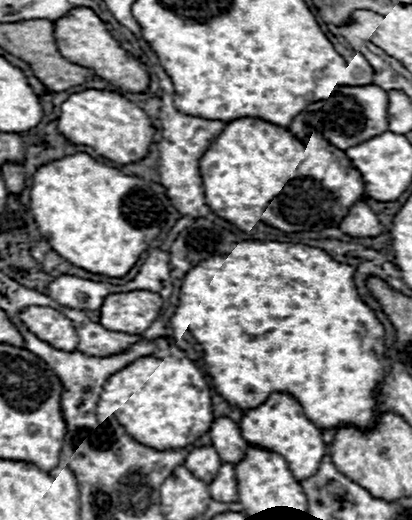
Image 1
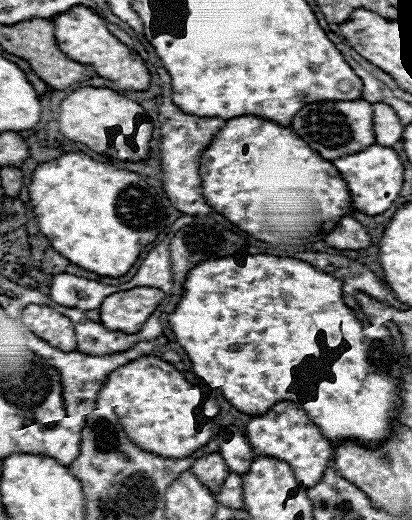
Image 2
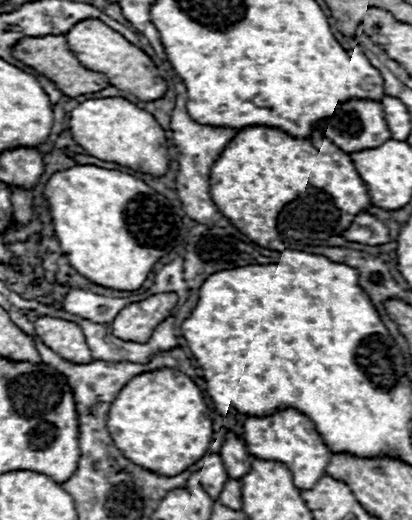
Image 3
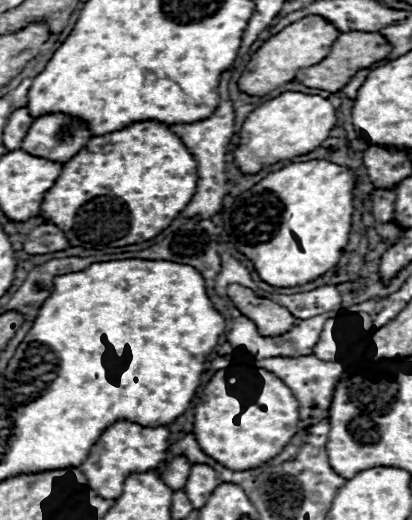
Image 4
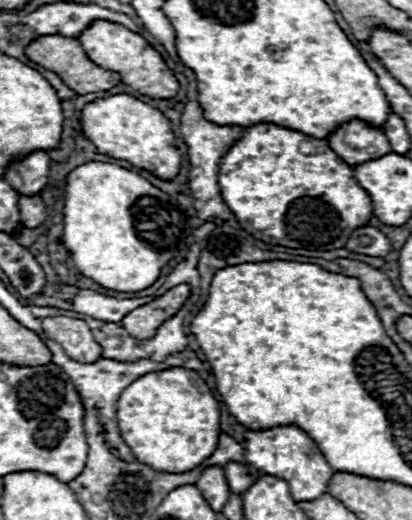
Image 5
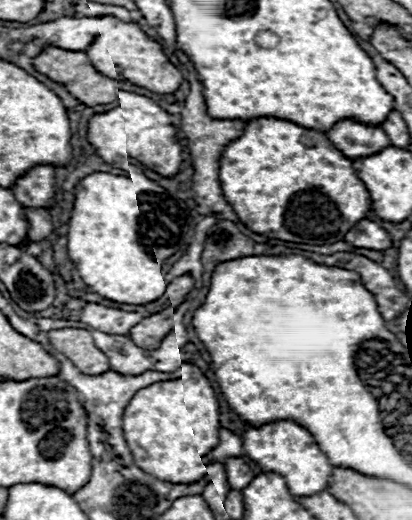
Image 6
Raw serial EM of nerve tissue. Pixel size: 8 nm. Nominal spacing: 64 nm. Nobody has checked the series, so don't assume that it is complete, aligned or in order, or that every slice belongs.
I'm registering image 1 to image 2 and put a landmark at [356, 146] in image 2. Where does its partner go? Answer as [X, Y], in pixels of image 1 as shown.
[371, 136]

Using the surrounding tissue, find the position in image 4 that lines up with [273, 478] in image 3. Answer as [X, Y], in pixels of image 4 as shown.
[141, 486]

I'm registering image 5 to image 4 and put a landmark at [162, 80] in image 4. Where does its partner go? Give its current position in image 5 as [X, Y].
[249, 80]

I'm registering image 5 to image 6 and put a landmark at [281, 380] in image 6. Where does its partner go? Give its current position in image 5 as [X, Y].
[284, 388]

